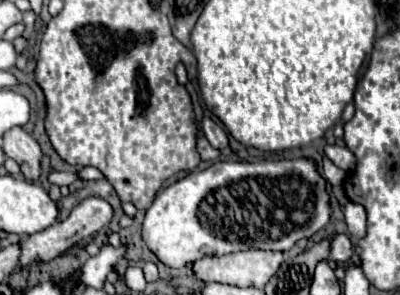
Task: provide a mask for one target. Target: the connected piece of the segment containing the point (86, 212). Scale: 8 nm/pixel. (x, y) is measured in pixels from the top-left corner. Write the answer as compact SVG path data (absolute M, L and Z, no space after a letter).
M86 197L82 203L78 203L78 205L72 209L72 213L70 213L70 217L68 217L66 221L60 221L60 223L48 227L46 231L34 233L34 235L30 235L30 237L26 237L26 239L20 241L20 245L22 245L20 267L22 267L24 271L28 271L28 263L32 263L32 261L50 261L50 259L54 259L58 253L66 251L68 247L78 245L78 243L82 243L82 241L88 241L94 233L98 233L100 229L104 229L104 227L110 223L112 215L114 215L114 209L112 209L112 205L110 205L108 201L104 201L104 199L100 199L100 197Z

